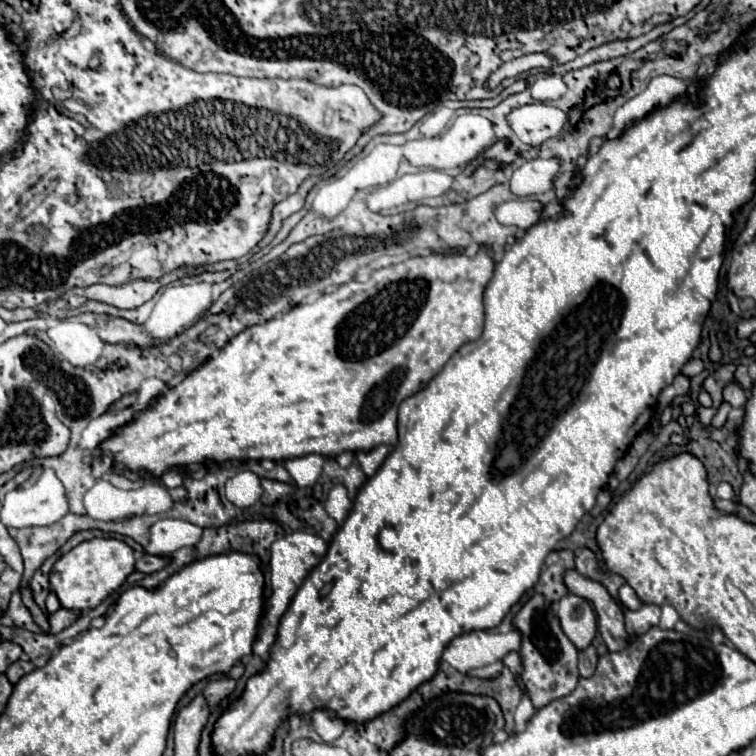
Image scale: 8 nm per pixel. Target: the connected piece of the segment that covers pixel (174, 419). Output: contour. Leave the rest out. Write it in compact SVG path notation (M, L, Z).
M480 249L474 259L466 257L464 253L456 253L456 255L432 253L426 257L410 257L398 265L374 271L366 283L358 283L358 281L344 283L334 293L326 293L326 295L318 297L314 303L294 307L286 315L270 319L262 325L248 327L240 335L230 339L228 345L224 345L216 357L208 359L200 369L194 369L192 373L188 373L188 377L184 377L184 381L170 387L150 407L134 413L132 421L118 427L108 439L104 439L98 445L98 451L110 453L114 465L122 465L124 469L128 469L132 473L144 471L150 477L158 479L168 469L186 471L190 465L204 465L204 461L210 461L216 465L234 461L234 459L238 459L238 461L242 461L242 459L286 461L286 459L294 459L294 457L302 457L302 455L310 455L310 453L318 453L322 457L338 457L344 451L356 453L356 451L370 451L378 445L396 445L396 441L398 441L396 413L398 413L400 403L406 397L424 389L428 385L428 381L432 381L432 377L436 377L440 373L440 369L456 353L456 349L460 349L464 343L476 341L476 337L480 337L482 327L484 327L484 305L482 305L484 285L488 285L488 281L492 279L492 269L494 269L494 261L486 255L484 249Z

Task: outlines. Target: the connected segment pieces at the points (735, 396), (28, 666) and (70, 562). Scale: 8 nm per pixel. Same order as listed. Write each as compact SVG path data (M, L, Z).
M728 383L722 391L724 399L732 405L732 407L742 407L746 403L746 391L742 389L740 383Z
M16 661L16 663L12 663L8 669L6 669L6 677L10 679L10 683L18 683L18 679L20 677L24 677L26 673L30 673L34 669L34 665L30 663L30 661Z
M94 537L82 541L64 553L50 573L52 591L58 595L62 607L72 611L86 611L98 607L112 591L116 591L134 571L134 549L114 537Z

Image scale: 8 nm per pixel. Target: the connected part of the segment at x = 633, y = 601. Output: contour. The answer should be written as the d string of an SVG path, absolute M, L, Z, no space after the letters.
M626 583L618 589L618 595L620 595L622 603L624 603L628 609L640 609L640 607L644 605L644 603L638 599L636 591L634 591L630 585L626 585Z

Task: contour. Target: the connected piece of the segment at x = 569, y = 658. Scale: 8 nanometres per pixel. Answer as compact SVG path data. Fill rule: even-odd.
M534 593L522 605L522 609L516 613L516 617L512 619L512 625L522 635L520 681L524 685L524 691L530 695L530 701L532 701L534 709L542 709L544 705L548 705L548 701L570 693L576 687L578 679L580 679L580 675L578 675L578 649L562 633L560 621L554 615L552 605L544 599L544 595ZM556 685L560 685L560 687L556 687Z

